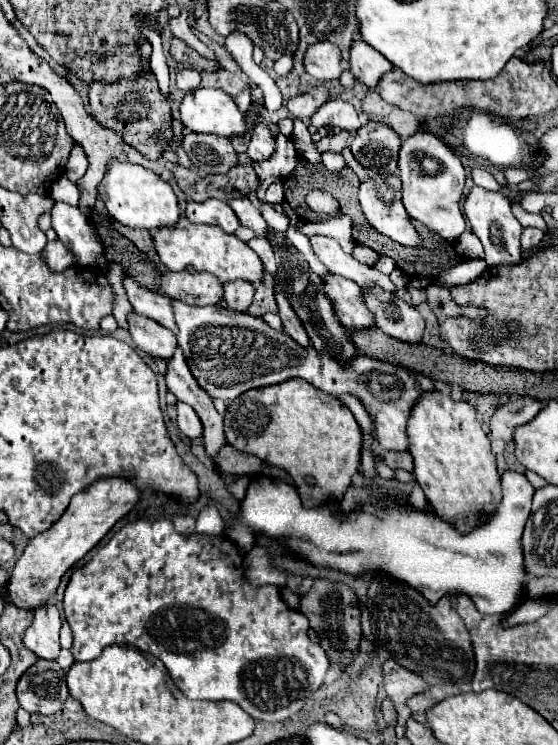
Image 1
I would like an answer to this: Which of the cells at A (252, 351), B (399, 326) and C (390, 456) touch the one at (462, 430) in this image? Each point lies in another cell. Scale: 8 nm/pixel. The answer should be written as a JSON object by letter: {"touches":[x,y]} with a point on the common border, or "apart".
{"A":{"touches":[407,420]},"B":"apart","C":{"touches":[412,460]}}

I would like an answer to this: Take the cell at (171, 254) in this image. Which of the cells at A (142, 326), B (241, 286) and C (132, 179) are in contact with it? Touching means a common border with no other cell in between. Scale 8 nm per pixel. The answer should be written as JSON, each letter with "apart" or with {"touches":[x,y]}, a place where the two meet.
{"A":"apart","B":{"touches":[240,279]},"C":{"touches":[167,226]}}

